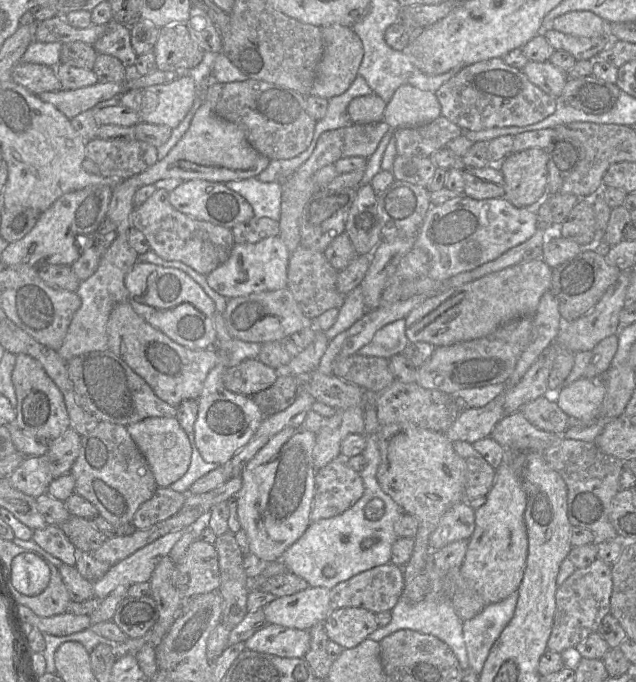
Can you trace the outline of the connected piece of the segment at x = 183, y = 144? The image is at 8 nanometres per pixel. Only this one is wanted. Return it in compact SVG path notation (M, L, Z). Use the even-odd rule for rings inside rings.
M204 102L196 111L188 130L168 155L139 173L137 177L140 185L154 184L167 178L226 183L257 177L269 163L268 157L252 147L241 127L218 116L210 105Z

